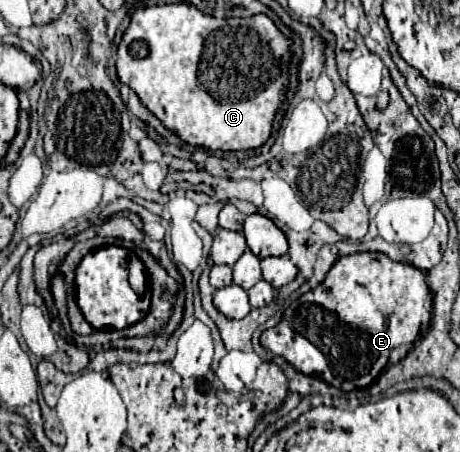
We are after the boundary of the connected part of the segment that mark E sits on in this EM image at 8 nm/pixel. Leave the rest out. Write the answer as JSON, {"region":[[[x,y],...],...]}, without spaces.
{"region":[[[358,252],[338,258],[326,278],[284,312],[286,316],[280,320],[280,324],[268,328],[260,336],[262,346],[286,358],[292,366],[296,366],[298,372],[316,376],[330,386],[350,392],[354,388],[370,386],[380,372],[388,370],[392,364],[396,364],[396,360],[402,360],[412,344],[420,340],[424,332],[428,332],[432,318],[432,294],[422,270],[404,262],[394,262],[380,252]]]}

